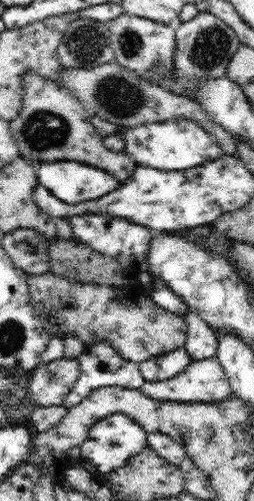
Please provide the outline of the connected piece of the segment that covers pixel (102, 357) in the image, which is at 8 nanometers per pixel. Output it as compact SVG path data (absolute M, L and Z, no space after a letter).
M106 340L93 343L90 347L86 347L77 358L78 362L80 362L80 375L63 401L63 406L66 408L78 405L92 391L101 387L116 386L126 389L139 389L145 382L145 379L140 373L139 364L124 359L114 348L110 347L110 344Z

